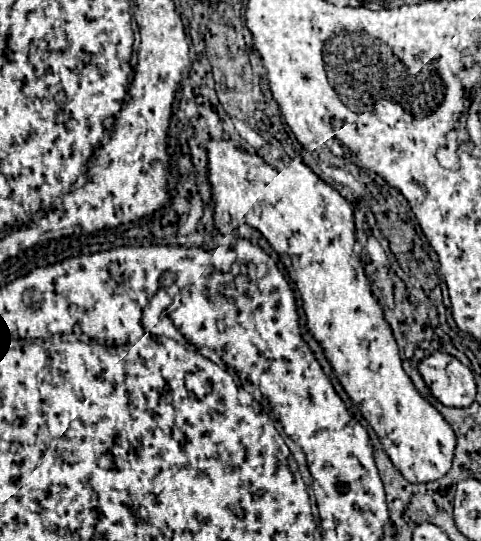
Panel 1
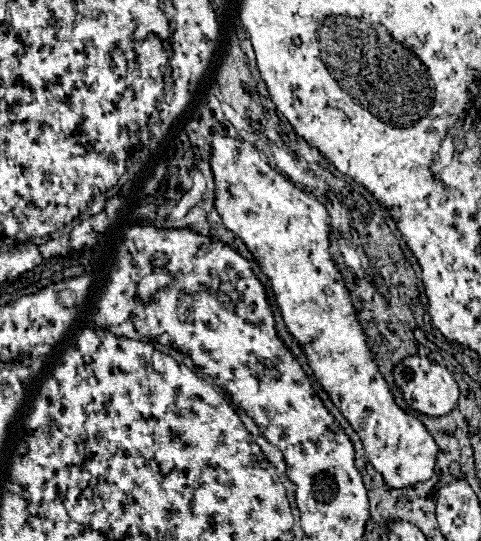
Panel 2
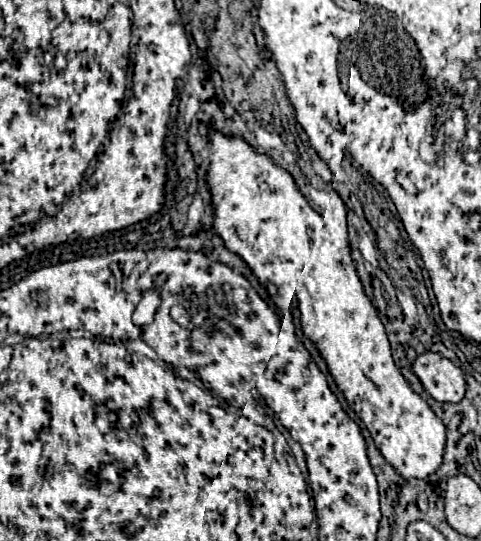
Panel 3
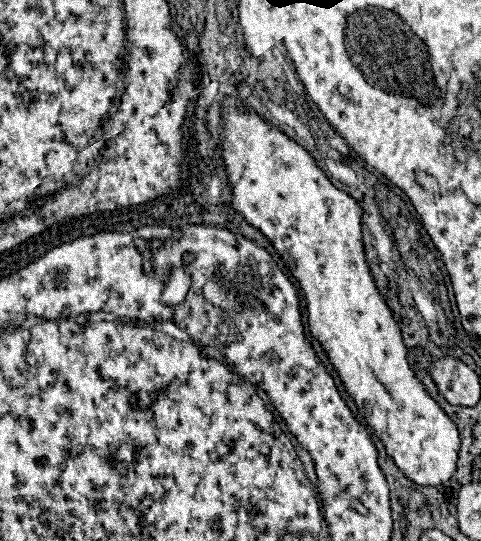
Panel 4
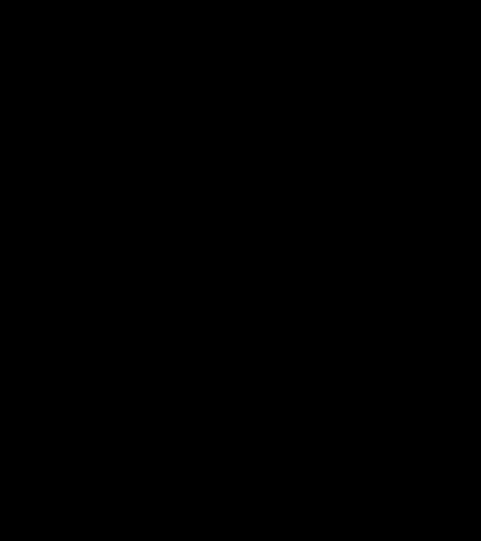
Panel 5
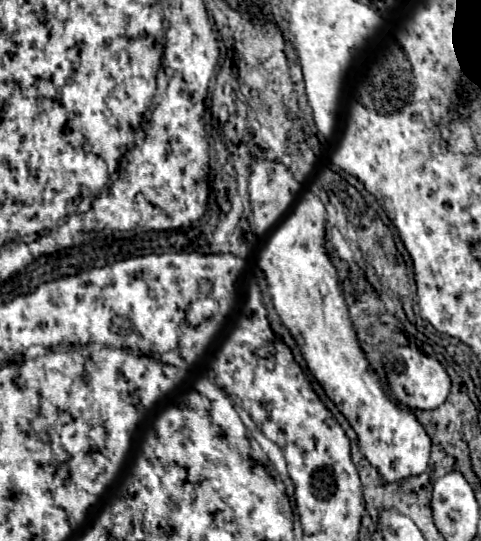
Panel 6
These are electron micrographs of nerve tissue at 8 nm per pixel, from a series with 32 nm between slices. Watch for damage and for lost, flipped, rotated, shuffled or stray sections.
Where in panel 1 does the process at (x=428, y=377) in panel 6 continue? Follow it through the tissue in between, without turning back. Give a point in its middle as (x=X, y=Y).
(x=450, y=382)

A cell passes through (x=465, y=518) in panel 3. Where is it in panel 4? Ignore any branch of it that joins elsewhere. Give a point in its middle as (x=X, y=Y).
(x=478, y=516)

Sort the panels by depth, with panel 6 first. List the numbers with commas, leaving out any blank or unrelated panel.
6, 2, 1, 3, 4

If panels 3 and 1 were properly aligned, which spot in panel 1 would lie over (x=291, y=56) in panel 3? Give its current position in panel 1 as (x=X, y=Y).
(x=273, y=53)

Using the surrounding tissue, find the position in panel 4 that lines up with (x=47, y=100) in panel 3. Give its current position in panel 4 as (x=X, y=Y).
(x=38, y=95)

